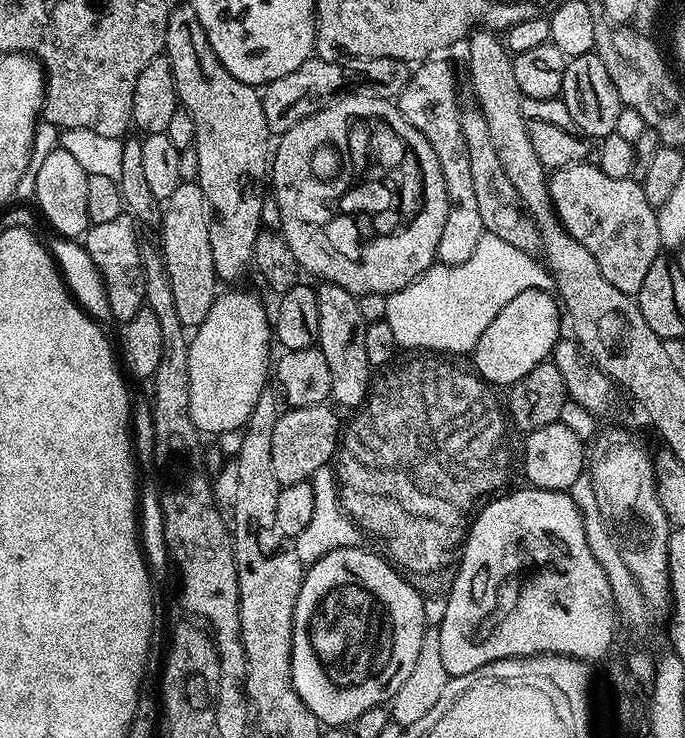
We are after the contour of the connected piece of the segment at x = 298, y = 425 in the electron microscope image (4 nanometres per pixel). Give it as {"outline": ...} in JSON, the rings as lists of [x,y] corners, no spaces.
{"outline":[[[323,403],[281,411],[272,435],[274,478],[278,478],[280,485],[311,481],[317,468],[333,459],[334,437],[337,436],[341,417],[336,416],[335,407],[328,407],[327,403]]]}

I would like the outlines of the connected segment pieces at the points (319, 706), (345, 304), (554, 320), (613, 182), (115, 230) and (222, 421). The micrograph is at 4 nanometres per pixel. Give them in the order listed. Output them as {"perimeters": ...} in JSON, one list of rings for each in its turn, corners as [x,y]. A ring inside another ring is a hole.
{"perimeters":[[[[363,546],[340,548],[330,550],[324,557],[318,558],[312,564],[307,565],[302,590],[298,590],[298,602],[292,619],[292,677],[294,678],[294,690],[298,690],[298,698],[306,702],[306,706],[322,722],[328,722],[332,716],[331,708],[365,708],[387,705],[392,695],[406,682],[410,670],[414,670],[414,662],[418,662],[418,650],[422,650],[422,638],[426,631],[423,606],[425,597],[421,596],[419,587],[415,583],[403,580],[405,577],[383,555],[375,556],[367,552]]],[[[321,283],[316,288],[318,298],[318,347],[326,354],[332,379],[331,399],[341,409],[355,410],[367,397],[374,369],[366,358],[366,334],[364,319],[358,314],[358,302],[352,293],[342,290],[342,286]]],[[[531,288],[518,294],[514,302],[506,302],[506,306],[498,310],[498,318],[494,318],[494,322],[490,322],[486,330],[482,330],[482,338],[478,338],[474,349],[475,368],[481,379],[487,380],[493,386],[501,386],[500,384],[511,386],[516,384],[524,374],[529,374],[530,370],[547,361],[556,348],[557,340],[562,336],[560,320],[562,324],[562,308],[557,297],[543,288]]],[[[581,162],[555,169],[548,177],[548,190],[562,226],[594,254],[606,282],[623,292],[639,293],[654,258],[662,252],[657,209],[646,202],[643,183],[610,178],[595,163]]],[[[122,214],[114,218],[114,222],[92,224],[82,237],[83,248],[93,259],[104,283],[111,319],[121,325],[130,322],[130,318],[134,318],[134,314],[138,314],[138,310],[145,307],[146,282],[140,257],[142,240],[141,237],[136,237],[136,228],[138,229],[137,221],[131,215]]],[[[224,292],[217,295],[206,322],[195,329],[188,346],[190,358],[190,414],[194,426],[204,434],[219,434],[224,431],[243,429],[248,423],[258,398],[270,380],[268,355],[274,349],[274,328],[270,323],[270,312],[252,292]]]]}

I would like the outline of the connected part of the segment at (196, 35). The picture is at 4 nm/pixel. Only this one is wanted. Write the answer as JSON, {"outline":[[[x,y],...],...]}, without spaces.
{"outline":[[[182,2],[170,14],[170,22],[166,26],[163,55],[167,56],[170,70],[173,71],[174,86],[176,87],[179,107],[185,108],[194,120],[194,130],[196,131],[194,147],[198,154],[198,183],[204,191],[208,209],[212,212],[212,221],[210,222],[210,250],[214,254],[214,270],[221,281],[240,280],[247,274],[248,268],[250,272],[250,265],[253,263],[252,255],[254,254],[255,239],[258,238],[262,229],[260,219],[262,218],[262,202],[266,199],[266,177],[270,172],[270,144],[268,148],[270,133],[268,123],[266,122],[266,113],[262,110],[261,93],[253,85],[234,78],[234,74],[230,74],[230,70],[226,70],[226,66],[222,66],[218,54],[214,54],[214,50],[210,46],[210,38],[206,38],[206,30],[198,18],[195,3]]]}

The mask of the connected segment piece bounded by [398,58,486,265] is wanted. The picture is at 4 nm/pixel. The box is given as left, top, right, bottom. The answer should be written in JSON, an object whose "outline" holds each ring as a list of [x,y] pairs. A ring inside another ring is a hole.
{"outline":[[[429,58],[419,65],[420,68],[411,73],[408,84],[398,97],[400,113],[409,120],[430,142],[434,154],[438,154],[438,162],[442,166],[442,174],[446,182],[448,195],[448,213],[446,226],[442,226],[442,238],[438,238],[436,255],[439,263],[461,264],[474,254],[474,246],[486,235],[482,214],[478,211],[478,201],[474,195],[474,181],[470,179],[470,158],[468,147],[462,138],[460,117],[462,108],[456,105],[456,76],[452,68],[441,58]]]}

